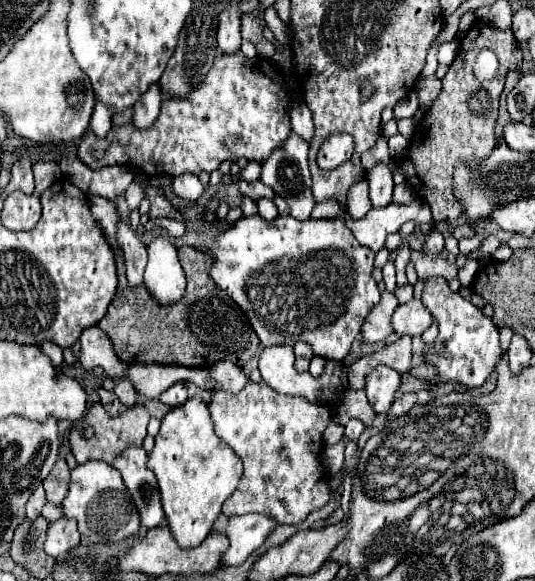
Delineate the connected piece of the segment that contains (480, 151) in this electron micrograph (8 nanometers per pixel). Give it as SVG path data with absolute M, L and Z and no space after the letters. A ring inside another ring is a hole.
M470 28L460 42L458 56L442 78L442 90L438 98L418 124L418 132L414 132L406 154L400 158L390 156L388 138L381 135L374 146L362 156L362 164L366 170L374 168L376 164L388 164L392 172L400 170L410 186L416 190L416 194L428 202L436 222L452 222L460 216L460 206L452 194L452 170L456 162L460 158L466 158L472 166L478 158L488 156L490 150L496 146L494 126L498 120L498 102L504 90L506 72L510 66L516 66L512 56L512 42L514 36L510 30ZM482 50L492 50L498 58L498 68L490 74L482 70Z

